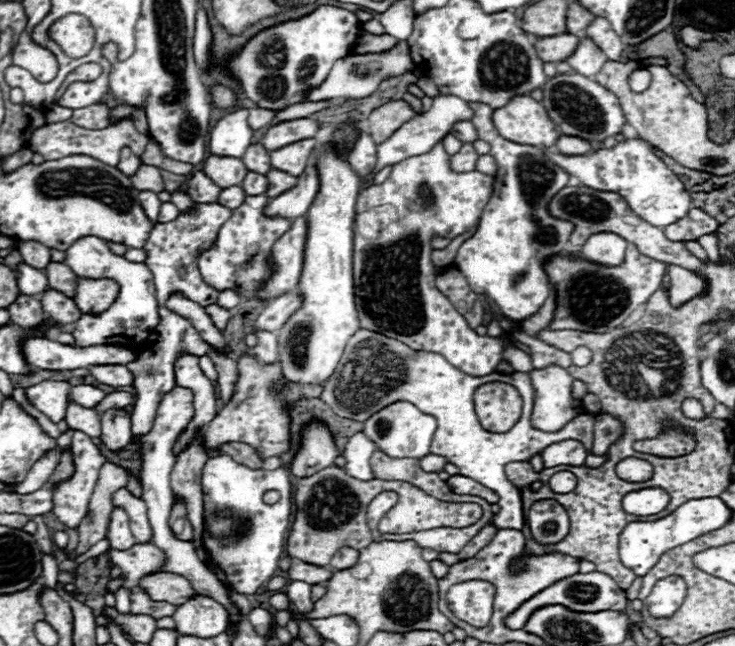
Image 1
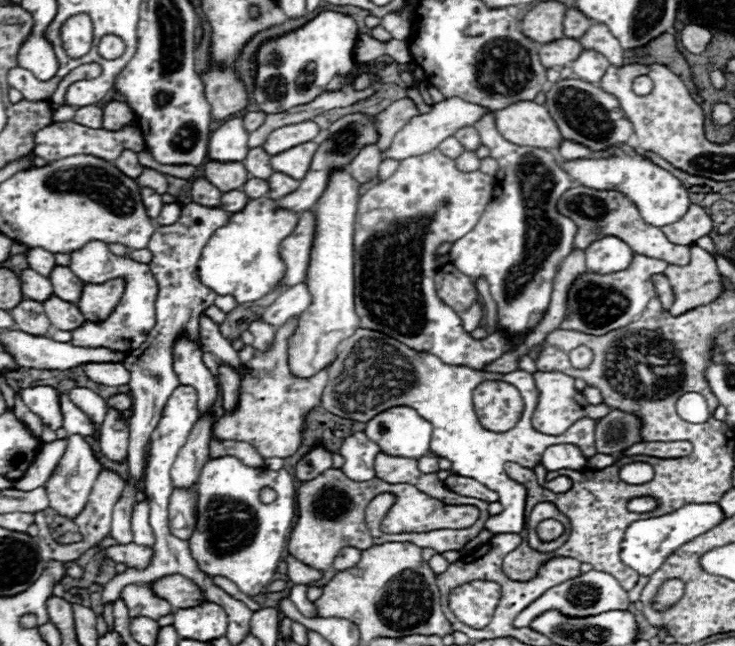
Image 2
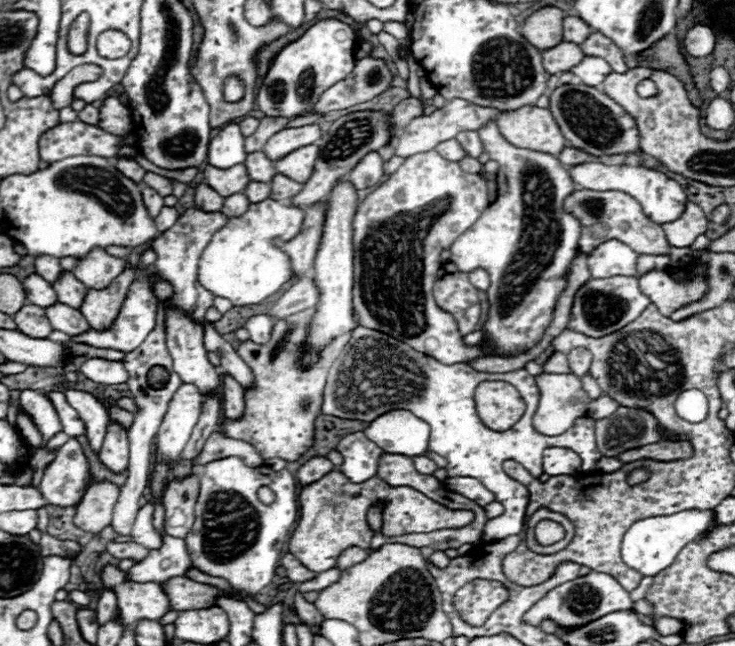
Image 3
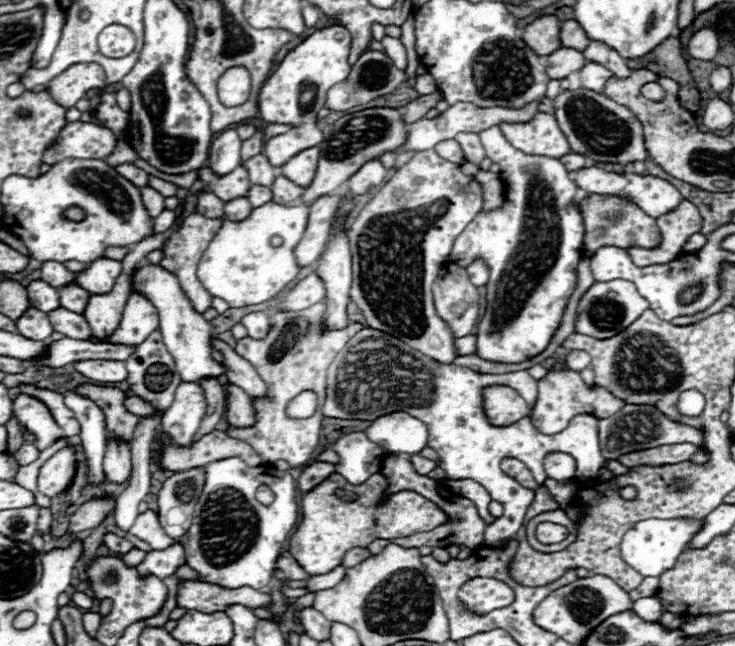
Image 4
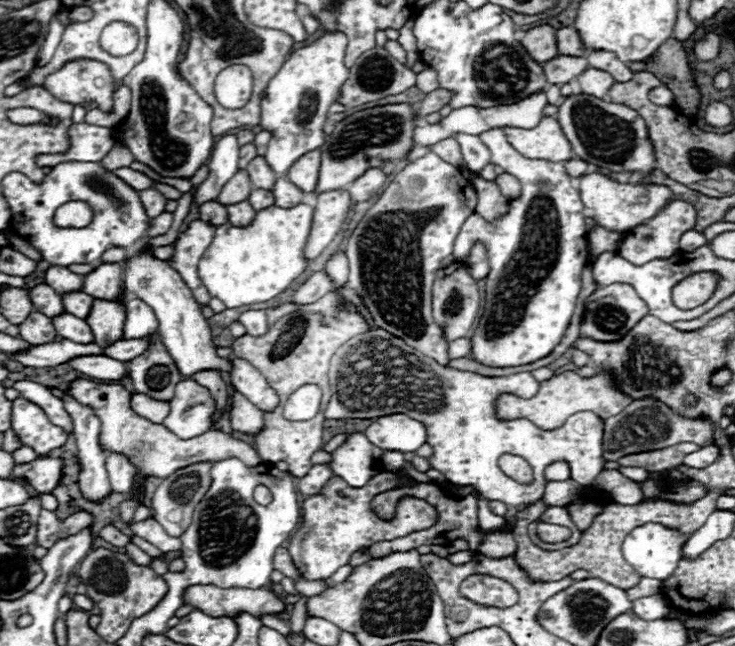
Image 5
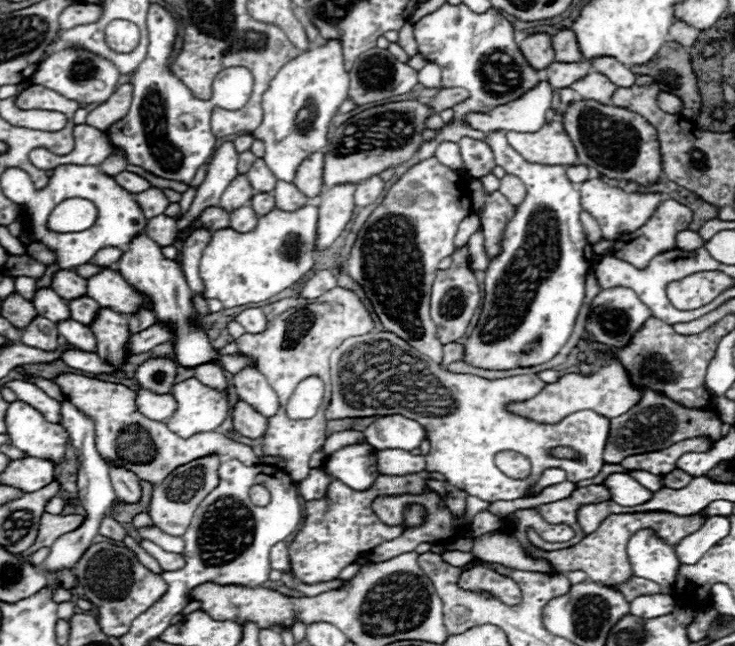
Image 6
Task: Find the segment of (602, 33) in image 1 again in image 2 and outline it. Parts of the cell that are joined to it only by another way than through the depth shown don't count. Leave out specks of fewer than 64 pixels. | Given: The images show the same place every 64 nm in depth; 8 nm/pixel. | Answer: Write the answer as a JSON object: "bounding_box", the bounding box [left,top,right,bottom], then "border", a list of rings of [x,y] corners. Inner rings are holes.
{"bounding_box":[580,24,624,66],"border":[[[594,24],[590,28],[590,32],[586,32],[586,36],[582,36],[580,40],[584,50],[594,50],[602,56],[606,56],[610,60],[612,66],[624,66],[624,50],[618,44],[618,40],[614,40],[614,36],[610,36],[610,30],[604,24]]]}

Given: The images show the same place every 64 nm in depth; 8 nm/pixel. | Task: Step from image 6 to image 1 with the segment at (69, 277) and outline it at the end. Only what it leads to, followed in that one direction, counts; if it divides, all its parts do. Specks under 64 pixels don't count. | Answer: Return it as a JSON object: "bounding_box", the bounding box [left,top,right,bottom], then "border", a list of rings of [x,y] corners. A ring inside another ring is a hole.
{"bounding_box":[18,240,52,270],"border":[[[18,240],[18,252],[22,254],[22,260],[26,264],[30,264],[32,268],[38,268],[38,270],[46,270],[46,266],[52,262],[50,250],[38,242],[20,242]]]}

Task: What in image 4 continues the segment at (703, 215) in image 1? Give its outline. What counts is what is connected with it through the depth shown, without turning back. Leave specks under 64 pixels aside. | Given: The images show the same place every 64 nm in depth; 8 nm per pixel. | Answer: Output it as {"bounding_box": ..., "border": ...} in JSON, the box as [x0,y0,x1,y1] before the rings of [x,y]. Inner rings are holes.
{"bounding_box":[628,200,702,266],"border":[[[682,200],[670,214],[664,214],[656,220],[660,230],[660,244],[656,248],[628,248],[636,266],[664,264],[672,261],[682,250],[682,240],[700,232],[702,216],[698,208],[688,200]]]}

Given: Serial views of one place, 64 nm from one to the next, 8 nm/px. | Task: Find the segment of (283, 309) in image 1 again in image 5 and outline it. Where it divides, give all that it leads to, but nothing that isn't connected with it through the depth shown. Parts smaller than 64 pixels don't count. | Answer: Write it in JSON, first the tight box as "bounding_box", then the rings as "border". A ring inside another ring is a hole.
{"bounding_box":[292,272,332,304],"border":[[[314,272],[292,296],[292,302],[296,304],[312,304],[316,302],[318,298],[322,298],[326,292],[332,290],[332,280],[328,278],[326,272]]]}

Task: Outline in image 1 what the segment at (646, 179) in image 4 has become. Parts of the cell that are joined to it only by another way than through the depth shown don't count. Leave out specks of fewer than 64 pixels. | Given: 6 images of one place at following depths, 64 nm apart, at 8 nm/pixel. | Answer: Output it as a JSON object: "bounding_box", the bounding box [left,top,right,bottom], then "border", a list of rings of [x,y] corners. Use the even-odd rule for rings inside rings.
{"bounding_box":[544,140,692,228],"border":[[[624,140],[612,150],[598,148],[590,152],[590,156],[562,156],[558,152],[550,152],[548,148],[544,148],[544,152],[554,164],[558,164],[570,176],[576,176],[584,186],[618,192],[622,198],[626,198],[630,208],[652,226],[664,228],[674,224],[692,208],[692,200],[684,184],[660,158],[654,156],[654,148],[642,140]]]}

